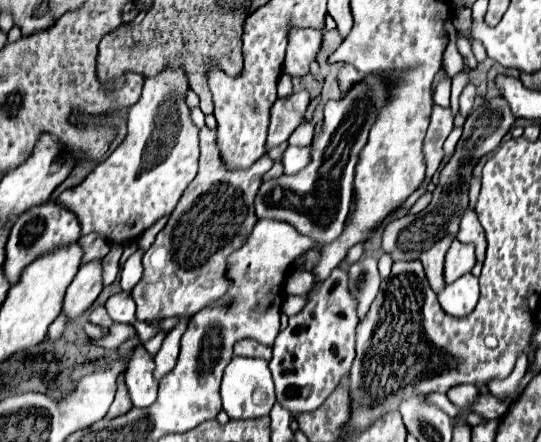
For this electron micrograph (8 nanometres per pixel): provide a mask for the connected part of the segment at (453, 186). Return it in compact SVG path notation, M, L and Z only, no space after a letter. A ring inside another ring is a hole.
M497 96L495 100L487 100L483 106L473 108L473 112L465 120L463 136L457 144L457 150L439 176L439 184L433 192L433 202L423 212L419 212L417 216L405 216L405 218L399 218L399 220L391 220L385 226L385 230L383 230L383 250L387 254L391 254L391 258L395 262L397 260L417 260L417 256L421 252L431 248L443 236L447 236L447 234L455 236L457 234L457 224L461 220L461 212L465 212L465 208L469 206L467 188L469 188L473 166L481 156L489 154L491 150L495 150L499 146L503 136L511 130L513 122L515 122L515 116L511 114L511 108L509 108L509 104L503 96Z

